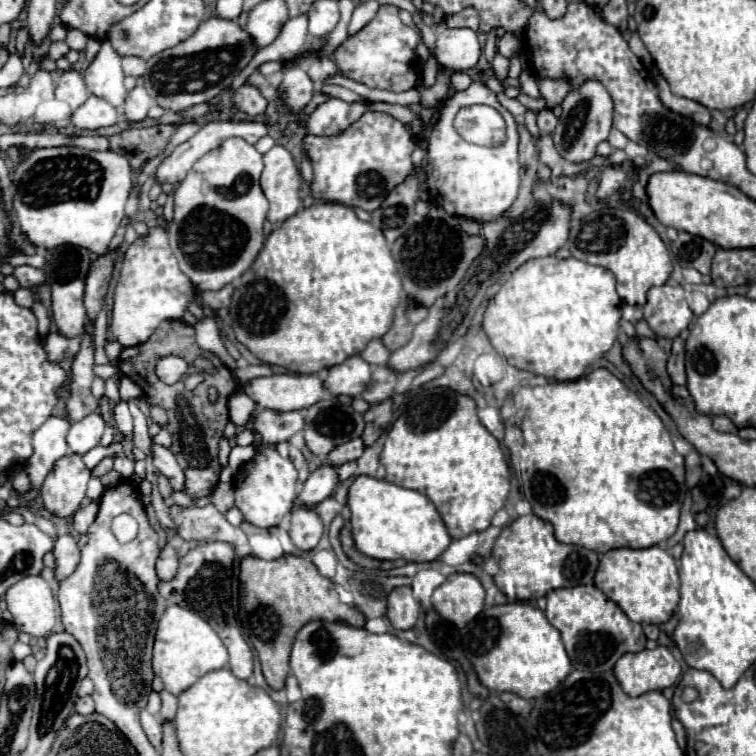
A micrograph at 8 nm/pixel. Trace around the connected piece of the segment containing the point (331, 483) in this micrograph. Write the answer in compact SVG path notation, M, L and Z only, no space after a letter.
M323 464L319 466L315 472L309 474L307 482L303 484L303 492L301 492L301 502L307 506L315 506L321 500L329 498L335 490L335 486L339 484L339 474L335 466Z

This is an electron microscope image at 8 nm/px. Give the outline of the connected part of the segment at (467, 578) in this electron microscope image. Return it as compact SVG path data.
M451 574L431 596L433 608L441 618L449 620L457 628L469 624L485 602L485 590L473 574Z

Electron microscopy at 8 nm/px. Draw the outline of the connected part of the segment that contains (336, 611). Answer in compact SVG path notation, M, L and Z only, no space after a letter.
M247 556L239 564L239 580L243 584L241 626L247 640L257 650L265 680L271 688L281 690L289 674L289 652L295 634L309 620L337 620L351 626L363 626L365 616L339 600L335 584L321 576L315 564L303 556L281 556L277 560L259 560Z

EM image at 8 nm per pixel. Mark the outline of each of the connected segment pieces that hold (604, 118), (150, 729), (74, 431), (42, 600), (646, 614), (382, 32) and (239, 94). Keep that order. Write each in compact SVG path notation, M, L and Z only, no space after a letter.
M585 80L581 86L569 90L569 96L565 96L561 108L563 112L553 134L555 148L569 162L585 162L593 158L597 144L607 140L613 126L613 98L609 96L607 88L597 80Z
M143 710L141 712L141 726L143 726L143 730L145 730L145 734L147 734L147 738L149 738L149 742L161 752L161 738L163 738L163 726L159 724L159 720L157 720L157 716L153 716L153 714L149 714L147 710Z
M93 412L93 414L85 416L83 420L73 422L73 426L67 434L69 450L75 454L85 454L85 452L93 450L95 446L99 446L103 430L105 430L105 422L99 412Z
M25 576L17 584L13 584L5 594L7 610L13 614L13 626L21 632L27 632L37 638L45 638L51 634L57 622L57 598L51 586L41 576Z
M659 546L651 548L615 548L603 554L595 574L595 586L605 592L633 622L661 624L667 622L679 602L679 576L671 554Z
M381 6L375 18L355 36L347 38L333 54L333 60L339 66L339 74L363 82L369 88L403 92L411 90L417 84L415 70L415 48L421 34L399 20L399 8Z
M243 84L241 88L237 88L231 96L231 102L235 104L235 108L239 108L241 112L247 112L249 116L259 116L265 112L267 108L267 100L261 96L259 88L253 84Z

